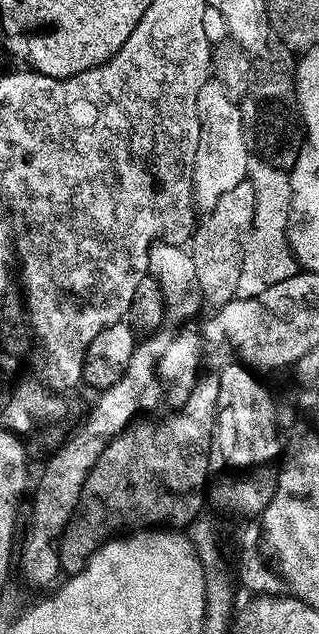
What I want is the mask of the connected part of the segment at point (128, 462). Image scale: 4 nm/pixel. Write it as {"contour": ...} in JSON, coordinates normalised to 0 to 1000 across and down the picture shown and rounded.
{"contour":[[[665,587],[618,593],[574,642],[505,656],[505,664],[417,662],[307,718],[307,730],[270,749],[257,781],[188,847],[188,888],[204,899],[248,897],[295,868],[404,831],[442,825],[589,831],[643,808],[652,719],[677,672],[690,596],[687,587]]]}

